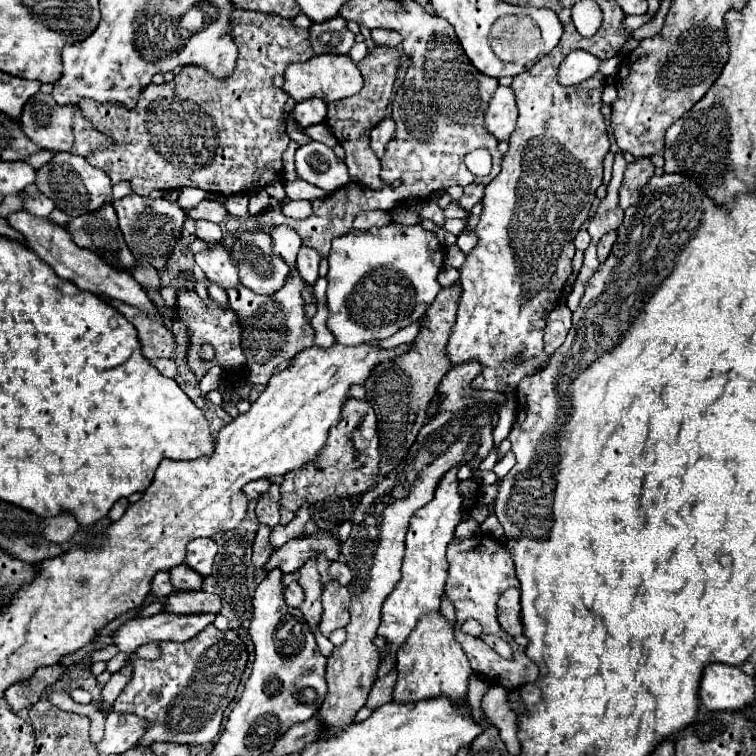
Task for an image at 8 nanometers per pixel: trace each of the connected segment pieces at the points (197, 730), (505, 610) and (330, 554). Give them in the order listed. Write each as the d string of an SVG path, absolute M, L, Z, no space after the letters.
M213 624L201 630L187 642L157 642L161 656L157 660L145 660L139 656L131 656L133 676L125 690L117 696L113 710L121 714L135 714L147 722L147 734L137 742L137 748L149 748L155 742L173 742L187 746L207 746L215 740L221 728L221 718L229 702L235 698L237 686L247 666L247 646L233 632L221 632Z
M509 588L501 594L499 602L499 624L509 636L519 636L523 634L523 624L521 624L521 606L519 606L519 588Z
M317 530L311 536L303 536L297 540L287 542L279 554L271 554L267 566L283 566L283 572L295 572L301 568L311 556L323 556L325 560L339 560L341 556L341 542L329 530Z

